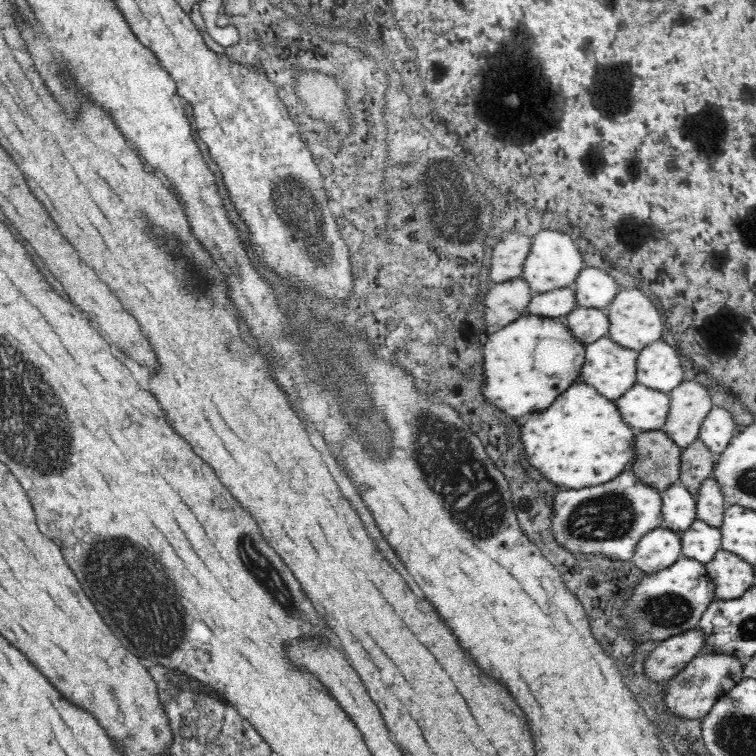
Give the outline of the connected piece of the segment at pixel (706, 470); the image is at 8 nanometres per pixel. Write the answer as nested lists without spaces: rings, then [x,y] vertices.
[[[702,440],[692,442],[682,450],[680,462],[680,481],[695,496],[701,490],[702,482],[712,477],[716,464],[716,454]]]

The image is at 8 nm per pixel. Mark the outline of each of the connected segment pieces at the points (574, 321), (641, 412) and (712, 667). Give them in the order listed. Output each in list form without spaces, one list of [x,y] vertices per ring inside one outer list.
[[[578,306],[563,320],[568,323],[574,337],[585,345],[592,344],[602,337],[607,337],[608,330],[610,330],[610,317],[606,315],[605,310],[596,308]]]
[[[637,383],[615,402],[624,421],[632,428],[648,432],[662,431],[666,426],[670,414],[670,395],[665,392]]]
[[[705,651],[696,656],[680,674],[667,680],[666,703],[680,717],[702,719],[712,710],[718,698],[726,696],[744,679],[744,659],[728,653]]]

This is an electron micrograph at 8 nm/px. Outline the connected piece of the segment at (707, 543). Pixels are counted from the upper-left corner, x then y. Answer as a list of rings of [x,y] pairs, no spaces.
[[[696,520],[693,528],[680,533],[682,537],[683,557],[698,560],[701,564],[708,565],[716,554],[722,550],[722,531],[709,526],[704,520]]]

